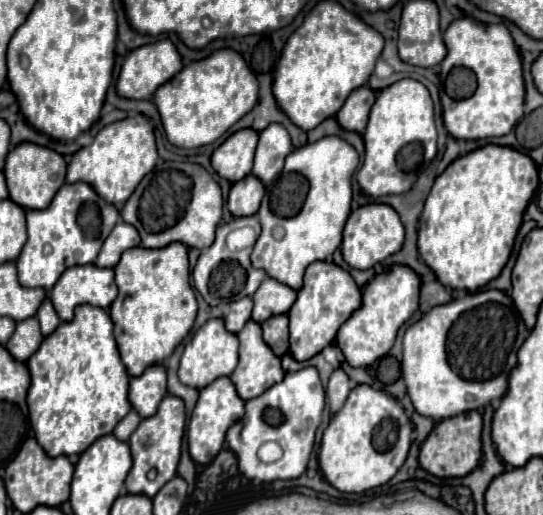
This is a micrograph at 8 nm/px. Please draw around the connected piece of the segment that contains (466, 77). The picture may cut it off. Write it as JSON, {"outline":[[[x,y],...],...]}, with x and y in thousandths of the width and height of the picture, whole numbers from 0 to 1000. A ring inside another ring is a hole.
{"outline":[[[866,33],[840,37],[821,56],[818,83],[825,107],[818,111],[814,126],[836,130],[821,151],[812,151],[808,144],[814,157],[821,153],[818,173],[832,188],[832,192],[814,188],[821,254],[836,270],[891,270],[939,258],[965,219],[967,171],[961,153],[961,115],[932,49],[928,45],[895,49]],[[858,130],[866,130],[869,138]],[[877,150],[880,150],[880,173],[877,173]]]}

